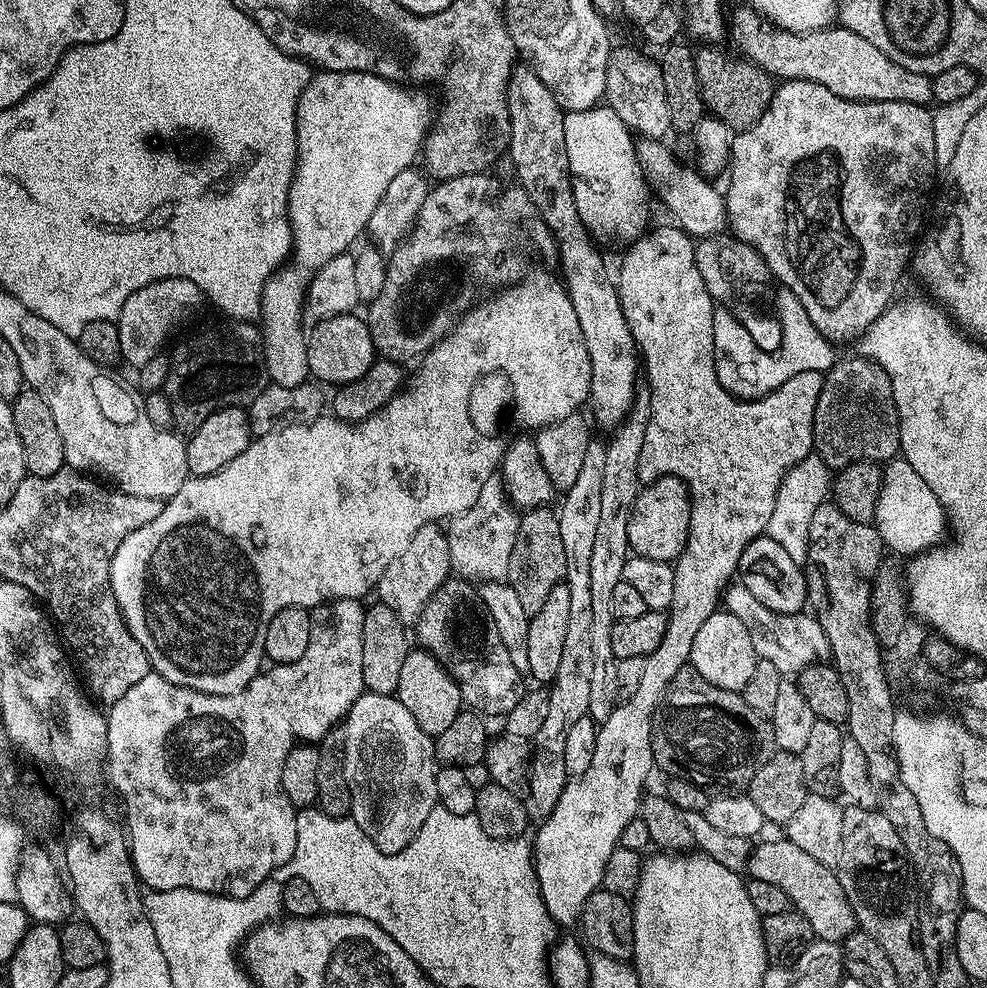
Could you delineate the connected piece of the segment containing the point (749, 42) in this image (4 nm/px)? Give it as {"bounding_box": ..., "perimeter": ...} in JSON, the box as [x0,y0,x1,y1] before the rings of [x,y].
{"bounding_box":[730,6,933,106],"perimeter":[[[750,6],[740,8],[736,13],[731,13],[730,16],[730,34],[737,46],[741,48],[743,55],[751,60],[753,64],[759,66],[763,72],[767,72],[769,76],[775,78],[777,81],[783,82],[786,80],[813,80],[822,86],[826,86],[826,90],[830,90],[830,94],[838,94],[838,98],[846,98],[847,100],[885,100],[886,102],[914,102],[915,104],[922,104],[925,106],[933,103],[932,98],[932,77],[923,76],[921,72],[908,70],[906,66],[895,64],[890,58],[886,58],[886,54],[882,54],[882,50],[878,50],[878,46],[874,46],[874,42],[866,42],[866,38],[862,38],[862,34],[854,34],[854,30],[845,28],[843,26],[829,26],[826,28],[819,28],[813,32],[785,32],[784,29],[775,26],[766,26],[766,21],[763,16],[759,16]]]}

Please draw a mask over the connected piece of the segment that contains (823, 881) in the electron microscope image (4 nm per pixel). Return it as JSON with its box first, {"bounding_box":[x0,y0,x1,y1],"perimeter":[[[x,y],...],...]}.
{"bounding_box":[746,838,857,944],"perimeter":[[[781,838],[768,840],[765,844],[757,843],[748,860],[746,872],[751,878],[778,886],[789,898],[791,907],[804,914],[813,926],[815,939],[840,944],[850,933],[857,931],[856,915],[842,890],[839,875],[817,858],[806,854],[791,840]]]}

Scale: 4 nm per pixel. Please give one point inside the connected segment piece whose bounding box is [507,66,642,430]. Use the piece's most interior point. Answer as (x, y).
(538, 144)

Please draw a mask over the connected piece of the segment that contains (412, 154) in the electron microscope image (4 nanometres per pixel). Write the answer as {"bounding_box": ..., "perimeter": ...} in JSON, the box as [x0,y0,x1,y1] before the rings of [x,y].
{"bounding_box":[259,70,430,387],"perimeter":[[[320,70],[309,79],[304,87],[304,93],[300,95],[300,101],[296,107],[296,172],[292,176],[292,185],[288,191],[288,225],[292,227],[292,246],[290,259],[283,266],[273,272],[272,277],[266,282],[262,302],[260,303],[259,319],[262,323],[262,335],[264,337],[264,357],[268,367],[268,379],[278,386],[294,387],[307,381],[310,373],[308,370],[308,336],[306,328],[304,332],[304,320],[306,321],[306,301],[308,298],[308,287],[318,270],[330,262],[330,258],[338,258],[338,254],[349,251],[352,243],[367,229],[374,208],[382,199],[382,194],[386,191],[386,186],[390,185],[395,177],[402,171],[411,169],[417,163],[422,152],[424,137],[430,128],[430,119],[424,113],[424,108],[420,105],[420,100],[416,96],[411,96],[407,87],[394,84],[392,81],[375,76],[369,72],[329,72]]]}

